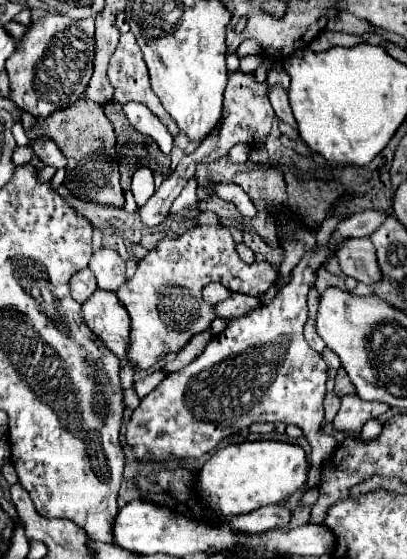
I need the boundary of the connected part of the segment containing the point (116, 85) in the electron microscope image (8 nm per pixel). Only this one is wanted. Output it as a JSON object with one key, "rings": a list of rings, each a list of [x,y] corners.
{"rings":[[[131,33],[121,35],[119,45],[117,45],[115,53],[111,55],[109,69],[107,69],[107,77],[109,77],[109,83],[111,83],[113,89],[115,89],[115,101],[119,101],[119,103],[129,103],[129,101],[143,103],[143,105],[147,105],[147,107],[151,109],[153,115],[159,117],[159,121],[169,129],[169,133],[171,133],[173,137],[177,137],[177,135],[181,133],[179,127],[177,127],[177,123],[175,123],[175,121],[171,119],[171,115],[163,109],[159,97],[157,97],[157,95],[153,93],[153,89],[151,89],[147,65],[145,65],[145,61],[143,61],[143,55],[141,55],[141,51],[139,51],[139,45],[137,45],[137,41],[135,41],[135,37],[133,37]]]}

